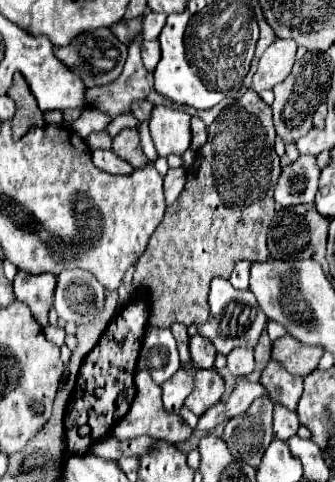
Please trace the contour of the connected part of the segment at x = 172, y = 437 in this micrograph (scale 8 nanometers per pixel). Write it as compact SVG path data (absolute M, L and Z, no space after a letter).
M141 370L135 374L135 398L133 404L127 412L127 416L115 426L113 434L117 436L117 440L133 440L139 436L151 436L155 440L167 440L169 444L179 444L185 442L191 436L191 428L189 424L183 422L183 418L179 414L167 414L163 404L161 404L161 388L151 380L147 370Z

